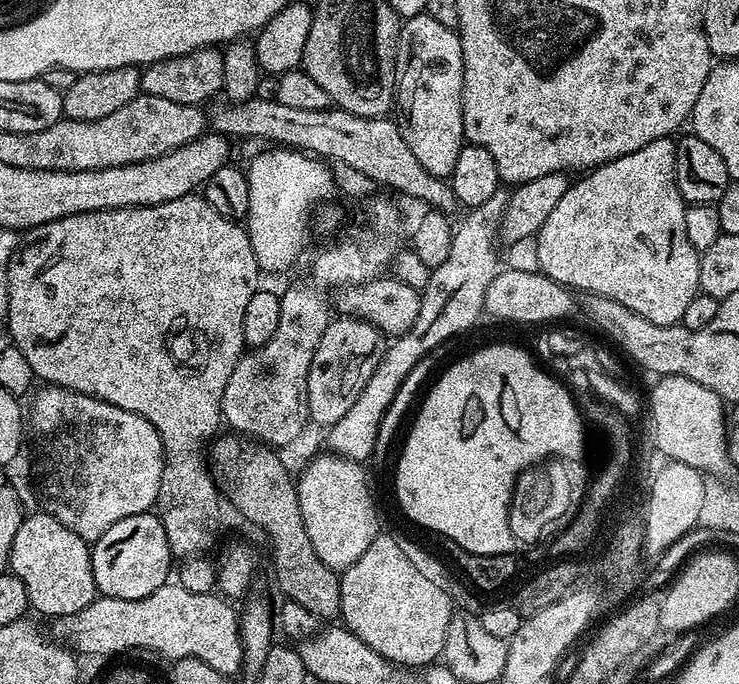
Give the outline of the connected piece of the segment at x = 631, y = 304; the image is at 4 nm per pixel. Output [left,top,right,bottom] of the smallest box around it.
[536,140,701,324]

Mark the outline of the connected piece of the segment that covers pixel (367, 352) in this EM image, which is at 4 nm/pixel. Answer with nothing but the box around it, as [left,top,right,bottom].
[308,315,382,426]

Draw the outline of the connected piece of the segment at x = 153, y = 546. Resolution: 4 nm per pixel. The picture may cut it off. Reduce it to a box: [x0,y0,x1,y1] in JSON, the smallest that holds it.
[90,511,174,599]

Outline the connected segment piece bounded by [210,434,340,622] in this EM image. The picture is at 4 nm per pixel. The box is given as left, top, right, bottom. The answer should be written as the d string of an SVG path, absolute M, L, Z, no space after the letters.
M236 434L224 435L217 435L210 444L210 471L219 491L226 497L227 503L229 500L240 511L242 519L249 520L254 527L261 528L268 535L268 544L272 547L272 568L276 571L277 586L285 592L283 595L310 610L317 621L335 621L332 619L340 616L340 576L337 569L326 566L322 558L318 558L310 542L310 534L306 534L306 522L302 518L300 499L296 493L297 481L288 473L287 466L272 453L275 451L271 447Z

